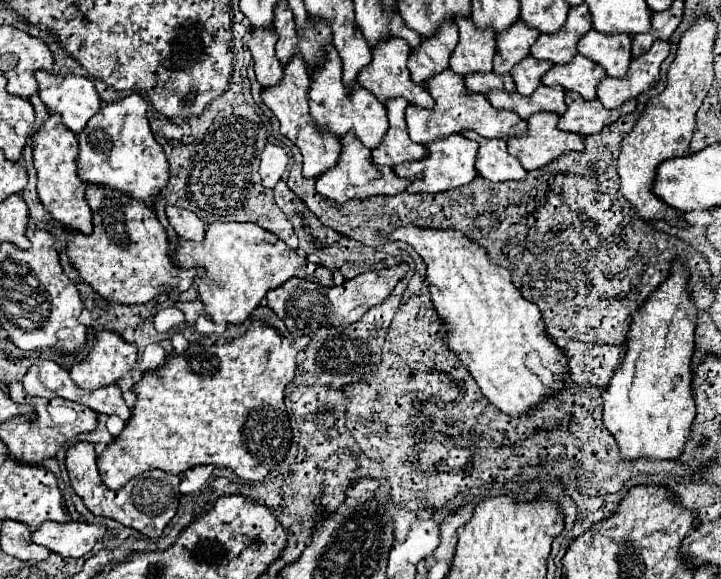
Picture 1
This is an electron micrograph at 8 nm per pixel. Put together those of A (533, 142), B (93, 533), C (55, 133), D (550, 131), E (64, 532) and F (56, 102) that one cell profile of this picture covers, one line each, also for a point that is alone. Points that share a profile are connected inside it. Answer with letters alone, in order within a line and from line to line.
A D
B E
C
F

